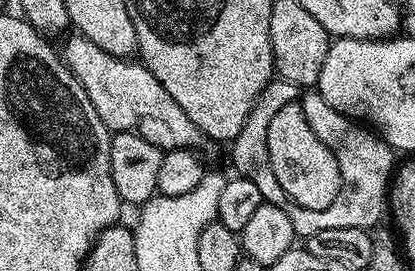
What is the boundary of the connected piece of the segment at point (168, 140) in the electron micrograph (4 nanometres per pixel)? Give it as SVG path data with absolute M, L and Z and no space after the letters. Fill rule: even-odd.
M73 37L60 46L60 57L76 80L80 80L84 92L88 92L88 100L92 100L92 108L96 108L96 116L104 120L109 130L138 134L163 152L198 148L204 142L202 129L188 120L184 108L168 96L164 84L141 61L117 58L104 52L104 48L96 48L92 40Z

